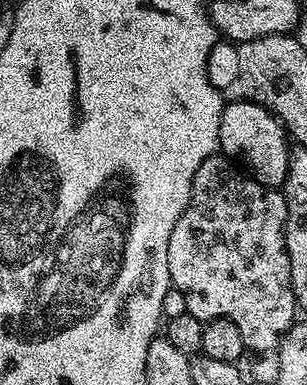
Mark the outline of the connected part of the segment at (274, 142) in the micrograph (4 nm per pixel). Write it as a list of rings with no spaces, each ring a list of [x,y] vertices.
[[[244,100],[224,103],[219,123],[218,151],[246,169],[254,180],[267,188],[278,189],[287,177],[287,163],[291,157],[289,137],[277,117],[260,104]]]

